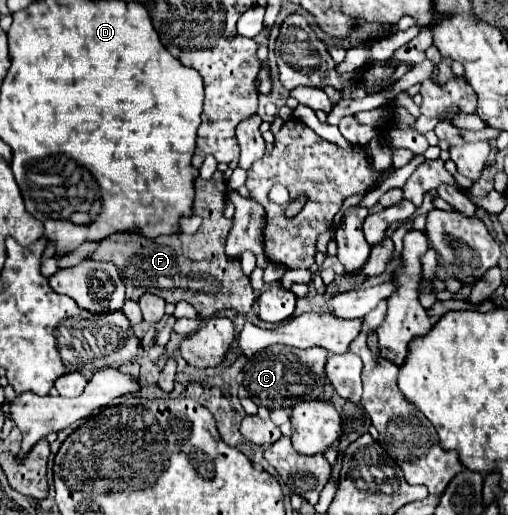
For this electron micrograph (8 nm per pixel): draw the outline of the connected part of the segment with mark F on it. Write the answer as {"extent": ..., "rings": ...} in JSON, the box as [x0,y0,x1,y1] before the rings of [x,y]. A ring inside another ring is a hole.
{"extent":[87,172,257,318],"rings":[[[215,172],[209,180],[197,180],[195,214],[203,218],[197,234],[175,234],[159,238],[133,238],[131,234],[113,234],[97,246],[87,258],[113,262],[125,284],[127,300],[139,300],[143,294],[155,294],[169,304],[189,302],[201,318],[209,318],[223,308],[247,314],[257,302],[251,290],[251,280],[243,274],[239,262],[225,258],[225,240],[231,230],[231,220],[223,216],[227,202],[227,180],[223,172]]]}

